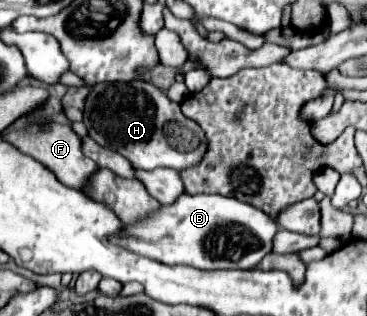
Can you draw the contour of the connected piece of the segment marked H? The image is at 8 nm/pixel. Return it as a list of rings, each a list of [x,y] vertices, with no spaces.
[[[147,80],[131,84],[95,84],[85,102],[83,124],[89,136],[105,148],[125,156],[137,170],[195,168],[207,154],[207,136],[197,122],[183,116],[177,102],[169,100]]]

